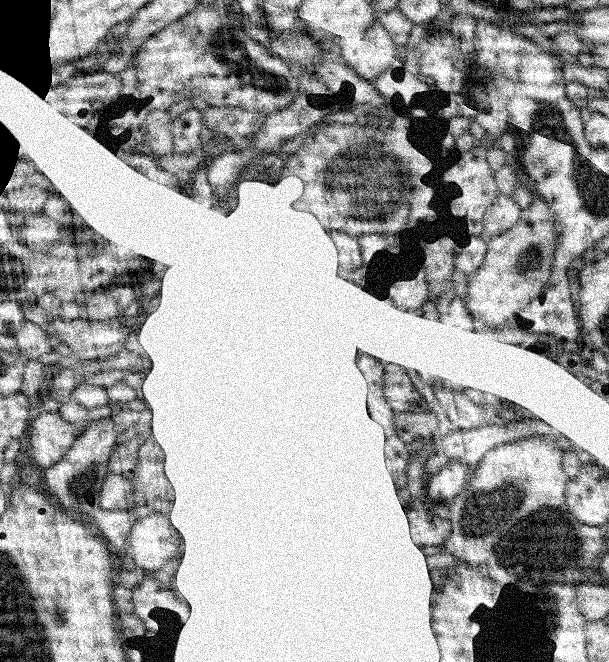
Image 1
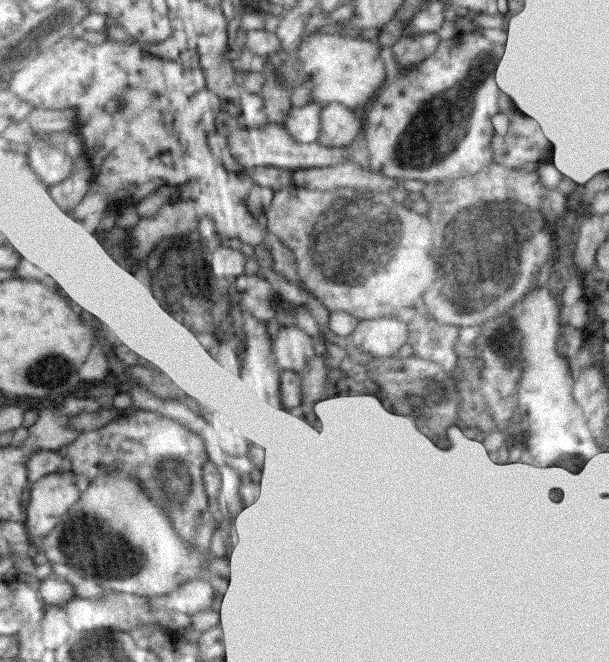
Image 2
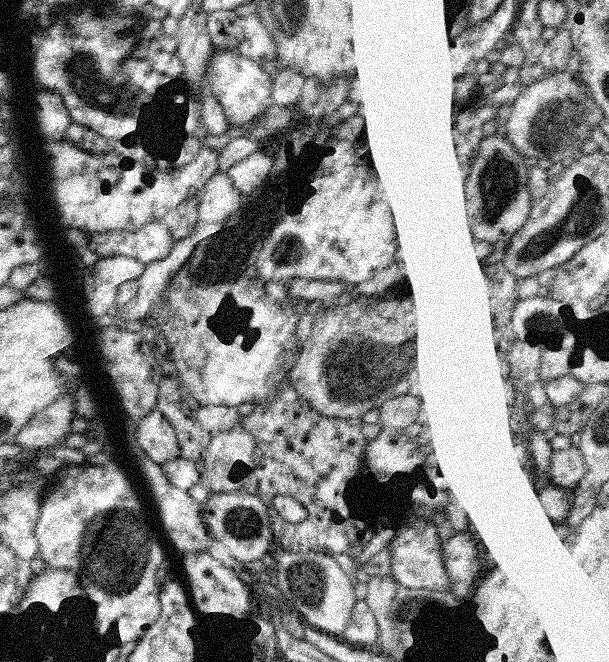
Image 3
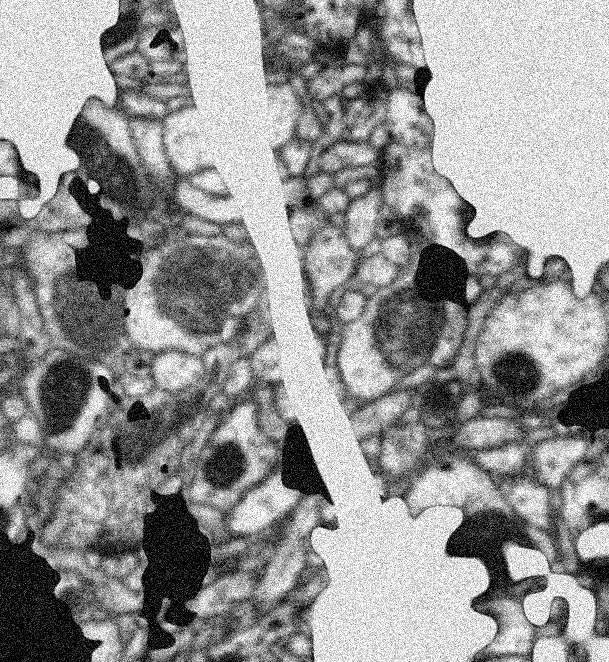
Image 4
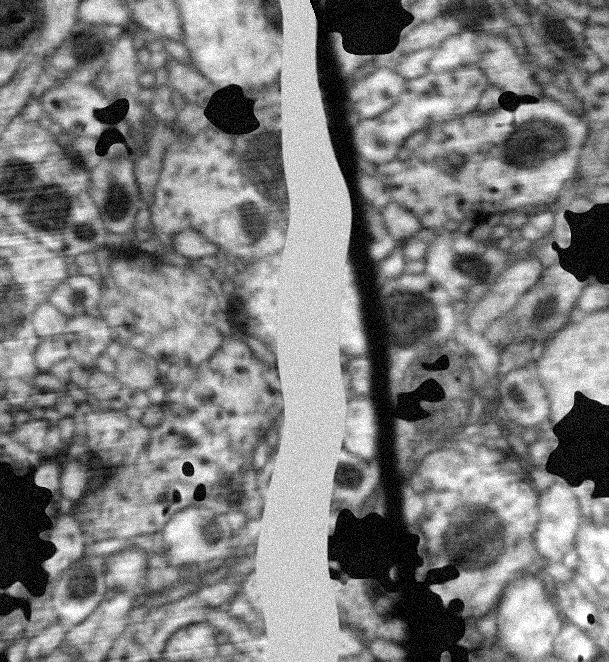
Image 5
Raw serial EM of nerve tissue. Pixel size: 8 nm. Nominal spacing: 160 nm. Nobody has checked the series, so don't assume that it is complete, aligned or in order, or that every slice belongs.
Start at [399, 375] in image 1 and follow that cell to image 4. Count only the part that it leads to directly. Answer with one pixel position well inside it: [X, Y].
[270, 424]

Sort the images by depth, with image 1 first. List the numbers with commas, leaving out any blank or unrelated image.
1, 4, 2, 3, 5

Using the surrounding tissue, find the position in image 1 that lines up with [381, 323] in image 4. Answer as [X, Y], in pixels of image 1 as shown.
[496, 270]

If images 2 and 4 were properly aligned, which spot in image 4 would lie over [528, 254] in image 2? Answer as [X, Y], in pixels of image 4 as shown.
[42, 315]

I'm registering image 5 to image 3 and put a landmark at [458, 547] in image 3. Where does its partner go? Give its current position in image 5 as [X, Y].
[68, 504]

